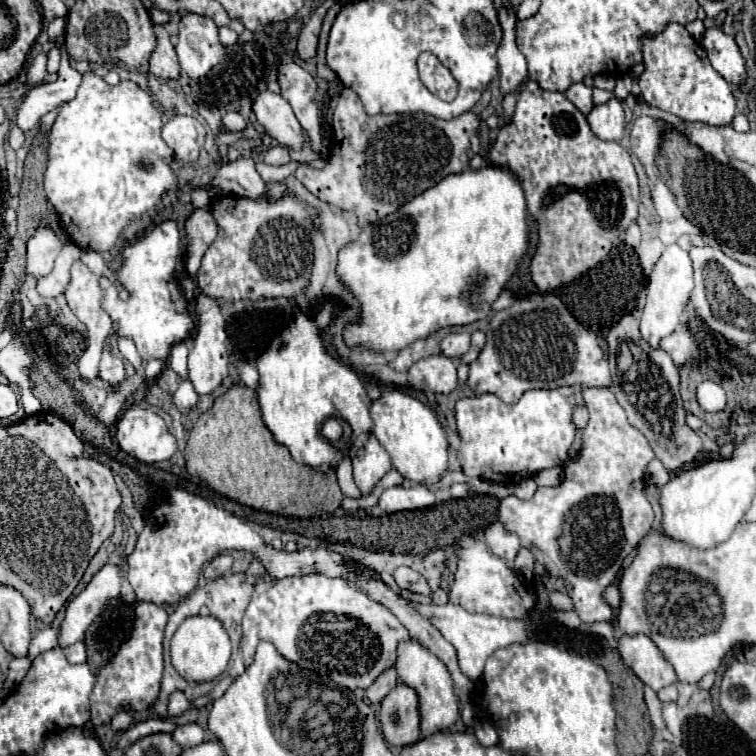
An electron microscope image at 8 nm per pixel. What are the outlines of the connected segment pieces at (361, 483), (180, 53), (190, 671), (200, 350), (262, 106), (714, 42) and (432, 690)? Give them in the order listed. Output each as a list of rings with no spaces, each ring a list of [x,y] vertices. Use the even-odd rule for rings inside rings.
[[[369,433],[367,443],[357,451],[353,459],[353,477],[361,493],[367,495],[387,471],[391,471],[391,457],[375,439],[375,435]]]
[[[187,13],[179,21],[179,41],[175,51],[185,75],[203,77],[223,59],[225,47],[219,41],[217,25],[209,17]]]
[[[213,617],[185,619],[171,639],[171,663],[185,681],[195,681],[195,683],[213,681],[225,671],[229,657],[231,657],[229,635],[223,629],[223,625]]]
[[[199,295],[195,299],[195,315],[197,315],[197,331],[193,337],[193,349],[189,353],[189,379],[197,395],[211,395],[219,389],[227,377],[227,369],[231,365],[231,347],[225,331],[225,319],[221,315],[219,303],[207,295]]]
[[[261,91],[253,101],[253,111],[257,121],[263,125],[267,135],[279,141],[279,145],[287,149],[303,149],[305,137],[303,129],[291,109],[291,105],[277,93]]]
[[[713,27],[713,29],[705,31],[701,45],[705,47],[713,69],[727,83],[731,83],[735,89],[745,85],[745,81],[747,81],[745,59],[741,57],[741,51],[731,35],[725,35],[721,27]]]
[[[415,639],[399,643],[395,669],[397,669],[399,681],[417,691],[419,711],[421,711],[421,735],[423,737],[429,737],[437,731],[443,731],[459,719],[459,701],[453,693],[453,679],[451,679],[447,667],[427,647],[423,647]]]

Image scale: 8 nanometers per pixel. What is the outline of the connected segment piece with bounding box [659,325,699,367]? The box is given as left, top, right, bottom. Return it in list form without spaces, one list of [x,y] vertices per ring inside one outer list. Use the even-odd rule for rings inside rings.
[[[681,325],[673,335],[665,337],[659,347],[671,355],[671,359],[675,361],[677,367],[681,367],[689,359],[695,359],[697,353],[699,353],[697,341],[693,339],[687,325]]]

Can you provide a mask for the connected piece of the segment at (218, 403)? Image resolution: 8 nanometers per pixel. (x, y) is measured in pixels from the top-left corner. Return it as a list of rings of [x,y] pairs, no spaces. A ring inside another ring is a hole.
[[[233,385],[225,395],[215,399],[211,411],[203,413],[197,423],[191,429],[187,447],[185,447],[185,461],[187,461],[187,471],[195,477],[199,477],[207,487],[211,487],[215,493],[233,499],[241,505],[253,507],[257,511],[267,511],[275,515],[285,515],[285,517],[313,517],[317,513],[333,513],[343,495],[337,485],[335,471],[329,471],[325,475],[315,473],[307,465],[301,465],[293,461],[291,453],[277,445],[269,429],[265,427],[261,419],[261,409],[257,401],[257,393],[245,385]]]

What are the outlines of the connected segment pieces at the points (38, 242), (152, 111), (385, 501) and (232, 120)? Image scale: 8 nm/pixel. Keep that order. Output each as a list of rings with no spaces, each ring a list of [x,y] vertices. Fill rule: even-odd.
[[[39,225],[33,237],[29,237],[27,241],[26,272],[37,279],[47,276],[61,249],[63,241],[51,229],[51,225]]]
[[[85,73],[75,99],[59,109],[59,115],[49,131],[43,189],[77,247],[103,253],[123,241],[127,243],[139,239],[141,235],[137,236],[137,231],[140,231],[145,213],[157,205],[165,191],[179,187],[169,167],[173,151],[161,139],[161,127],[161,111],[149,91],[131,81],[109,85],[95,73]]]
[[[423,485],[405,487],[391,487],[379,499],[379,507],[383,513],[397,513],[397,511],[415,511],[415,509],[429,509],[437,505],[435,495]]]
[[[227,113],[223,117],[223,125],[229,129],[229,131],[243,131],[245,129],[245,119],[239,115],[239,113]]]

